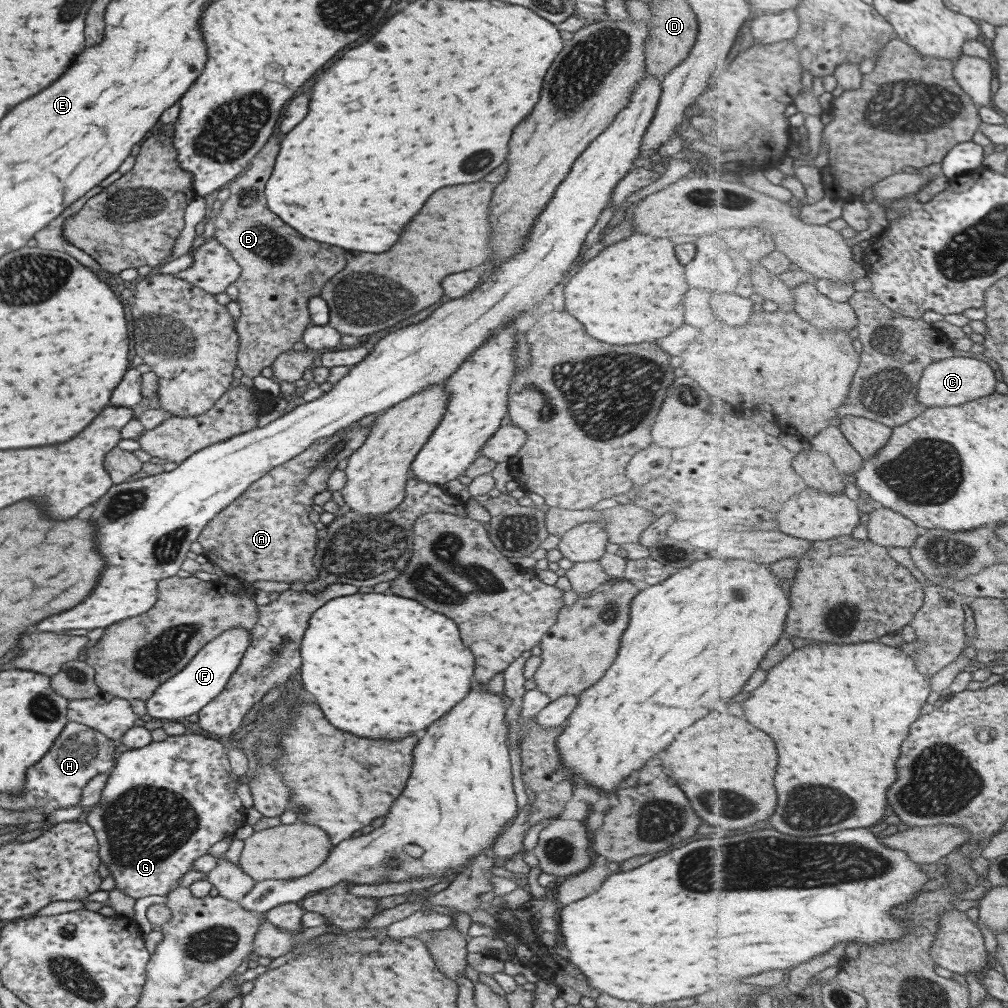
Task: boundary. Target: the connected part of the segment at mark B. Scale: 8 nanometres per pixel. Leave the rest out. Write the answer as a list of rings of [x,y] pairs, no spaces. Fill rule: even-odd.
[[[273,134],[267,140],[267,144],[257,152],[257,156],[247,164],[247,168],[229,181],[229,186],[227,186],[230,193],[229,198],[222,202],[219,214],[212,219],[215,226],[213,238],[225,247],[240,267],[239,276],[234,282],[235,288],[238,290],[237,298],[234,301],[239,305],[240,312],[234,324],[239,338],[236,361],[242,376],[251,379],[259,376],[260,370],[270,366],[281,352],[292,350],[293,344],[302,342],[303,332],[312,326],[306,303],[311,297],[319,296],[323,284],[345,266],[345,250],[341,250],[337,246],[329,246],[329,244],[309,240],[309,238],[293,232],[293,228],[285,226],[277,216],[273,216],[273,212],[267,210],[265,198],[263,198],[263,184],[271,174],[273,160],[277,156],[281,138],[283,138],[281,134]],[[279,278],[293,278],[295,284],[299,282],[299,284],[305,284],[311,288],[283,288],[283,290],[273,288],[273,282]]]

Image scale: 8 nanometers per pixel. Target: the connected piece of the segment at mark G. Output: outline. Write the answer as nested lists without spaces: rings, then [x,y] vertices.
[[[187,734],[169,736],[162,742],[151,742],[142,748],[129,749],[116,757],[113,768],[108,772],[107,782],[101,789],[101,796],[91,810],[88,810],[85,822],[92,828],[95,838],[97,838],[99,860],[107,868],[111,878],[113,878],[113,888],[121,890],[123,894],[134,899],[143,898],[143,896],[166,896],[173,888],[179,886],[179,878],[185,872],[191,870],[193,860],[205,855],[208,852],[209,846],[215,844],[218,840],[231,838],[235,829],[243,826],[246,819],[246,810],[241,805],[239,797],[237,797],[235,792],[239,784],[238,776],[233,774],[232,768],[229,766],[226,751],[226,743],[221,744],[201,735]]]

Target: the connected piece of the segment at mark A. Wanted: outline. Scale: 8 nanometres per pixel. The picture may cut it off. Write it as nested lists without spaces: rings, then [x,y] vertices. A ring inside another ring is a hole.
[[[370,425],[356,428],[345,427],[345,430],[325,437],[325,442],[309,445],[297,456],[271,468],[262,478],[251,483],[232,503],[229,503],[202,527],[196,538],[201,545],[202,555],[208,562],[219,566],[224,574],[246,582],[267,580],[267,582],[301,582],[303,585],[313,582],[317,578],[317,569],[313,566],[313,554],[315,554],[318,539],[317,529],[307,519],[307,513],[313,504],[313,496],[323,492],[325,482],[335,470],[337,462],[347,458],[363,444],[369,428]]]

